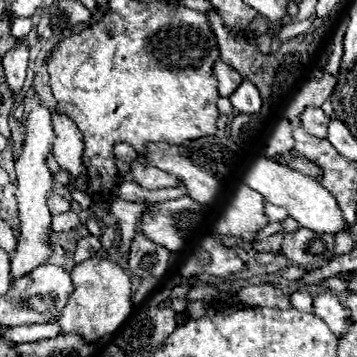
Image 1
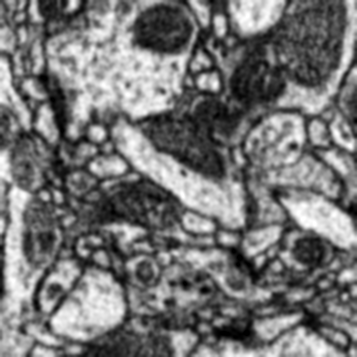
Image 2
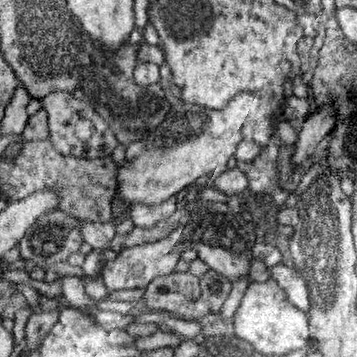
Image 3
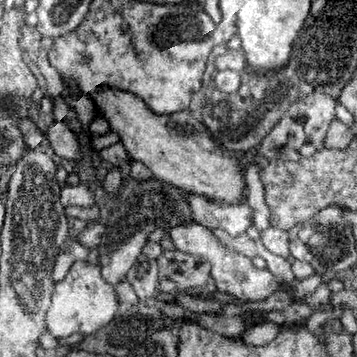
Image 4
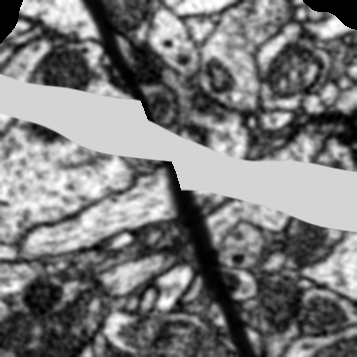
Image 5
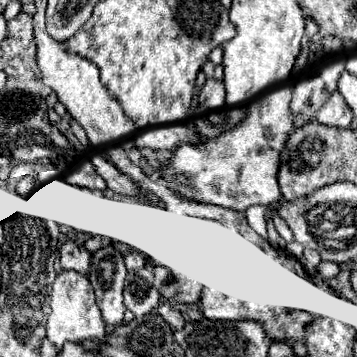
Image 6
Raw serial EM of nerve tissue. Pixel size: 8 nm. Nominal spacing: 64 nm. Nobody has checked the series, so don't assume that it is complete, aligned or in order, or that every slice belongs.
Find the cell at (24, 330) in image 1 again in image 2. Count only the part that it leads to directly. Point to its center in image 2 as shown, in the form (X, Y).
(41, 332)

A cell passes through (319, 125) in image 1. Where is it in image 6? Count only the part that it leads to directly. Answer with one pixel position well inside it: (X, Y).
(336, 112)

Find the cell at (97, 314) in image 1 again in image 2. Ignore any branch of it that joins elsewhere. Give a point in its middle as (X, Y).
(98, 306)

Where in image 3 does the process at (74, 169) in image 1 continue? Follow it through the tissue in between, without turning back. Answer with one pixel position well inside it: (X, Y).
(286, 136)

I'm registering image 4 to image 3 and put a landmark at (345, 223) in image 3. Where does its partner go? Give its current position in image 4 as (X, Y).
(10, 203)

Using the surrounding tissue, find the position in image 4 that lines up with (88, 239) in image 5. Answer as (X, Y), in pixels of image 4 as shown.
(94, 102)

